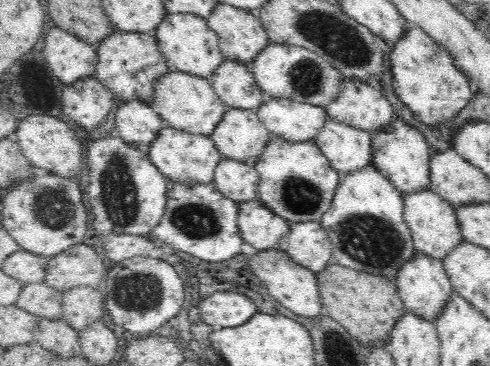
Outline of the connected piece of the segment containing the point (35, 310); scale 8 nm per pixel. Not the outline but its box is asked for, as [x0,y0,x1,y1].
[16,282,63,319]

